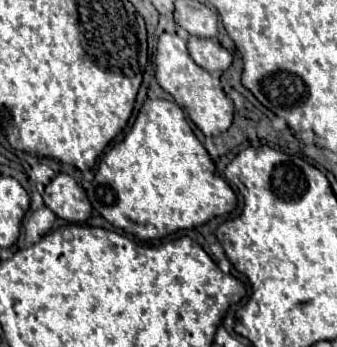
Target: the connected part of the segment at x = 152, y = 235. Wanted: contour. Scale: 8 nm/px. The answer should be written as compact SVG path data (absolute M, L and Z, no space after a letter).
M147 99L143 103L135 117L135 123L125 133L125 137L101 157L99 169L93 179L93 187L95 209L113 227L123 229L141 241L161 239L179 229L193 229L217 215L231 213L237 205L233 189L217 175L209 153L195 137L191 125L185 119L185 113L175 101L167 99Z

